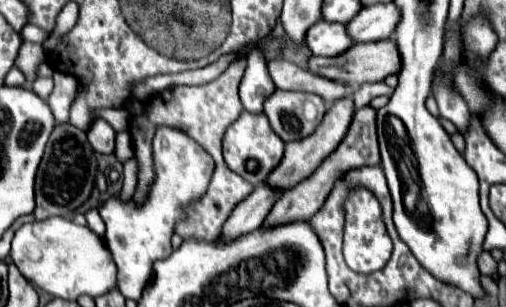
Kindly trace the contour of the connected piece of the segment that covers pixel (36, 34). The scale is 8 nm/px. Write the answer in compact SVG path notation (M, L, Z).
M28 25L28 27L24 27L24 31L22 31L22 39L34 41L34 43L42 43L42 41L48 39L48 33L46 33L44 29L40 29L40 27Z

